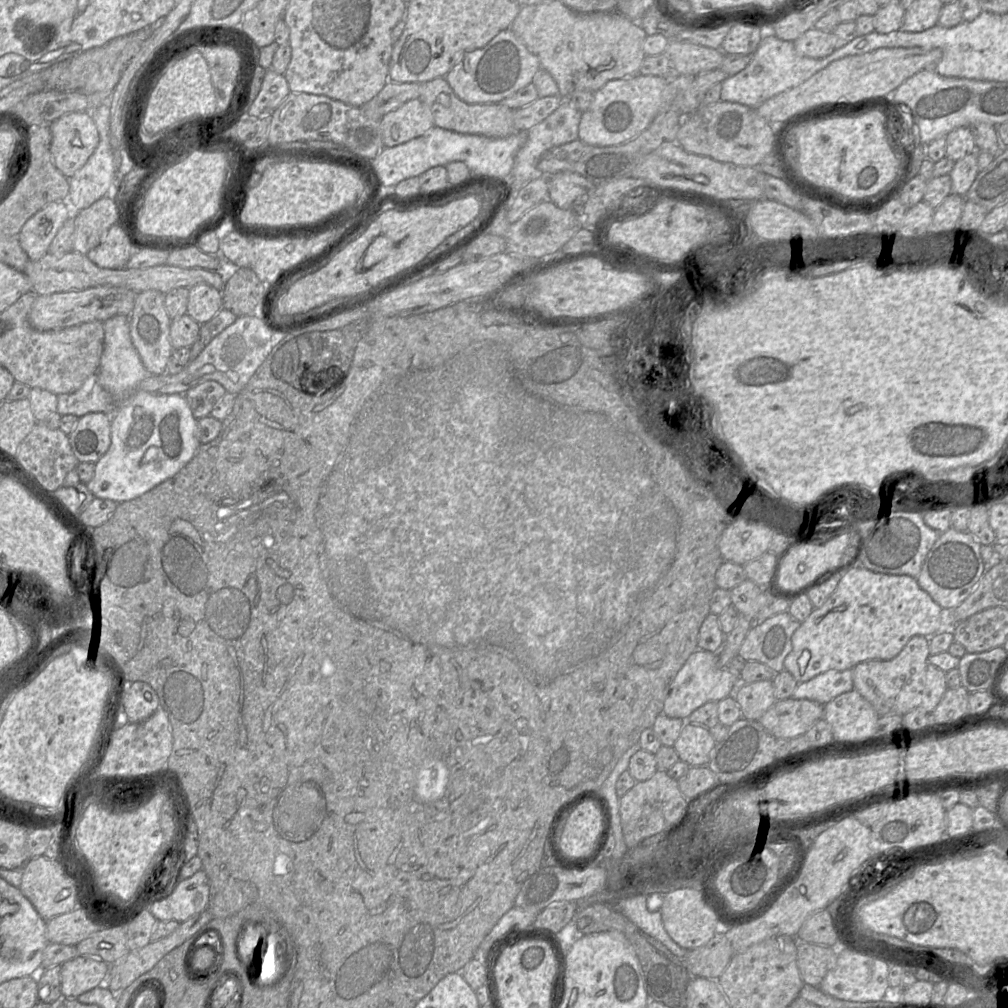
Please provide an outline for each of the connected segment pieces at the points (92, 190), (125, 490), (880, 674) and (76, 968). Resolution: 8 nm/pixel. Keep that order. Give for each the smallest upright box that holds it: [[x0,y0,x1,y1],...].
[[68,102,114,211],[85,315,201,503],[852,636,948,716],[60,956,109,998]]

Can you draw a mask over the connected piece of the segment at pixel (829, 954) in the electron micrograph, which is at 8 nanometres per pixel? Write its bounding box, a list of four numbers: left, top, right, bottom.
[796,939,838,987]

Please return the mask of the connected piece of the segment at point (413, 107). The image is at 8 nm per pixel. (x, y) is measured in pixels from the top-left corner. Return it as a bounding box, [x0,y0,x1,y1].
[380,99,433,147]

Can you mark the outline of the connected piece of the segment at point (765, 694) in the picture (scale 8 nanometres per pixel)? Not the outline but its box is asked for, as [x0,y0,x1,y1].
[733,680,776,721]

